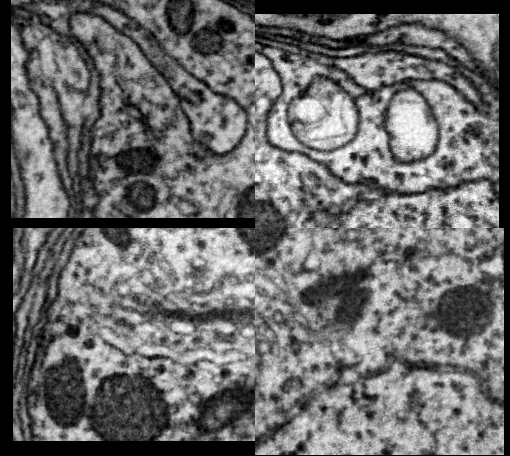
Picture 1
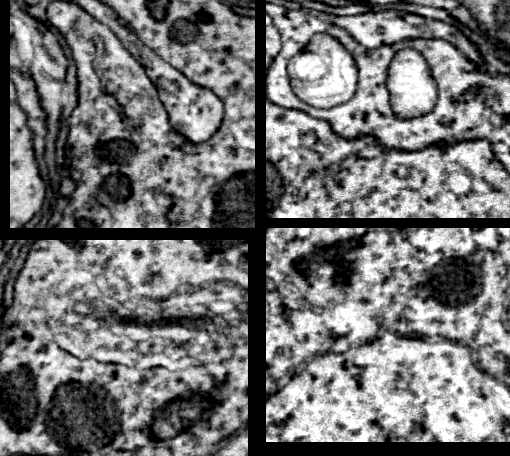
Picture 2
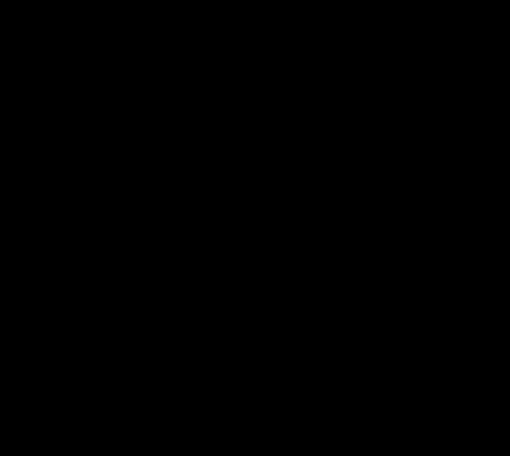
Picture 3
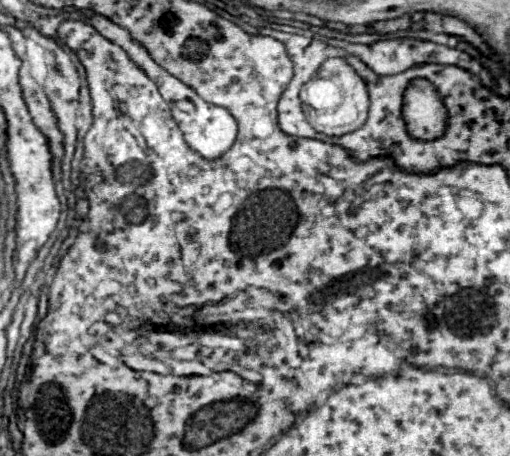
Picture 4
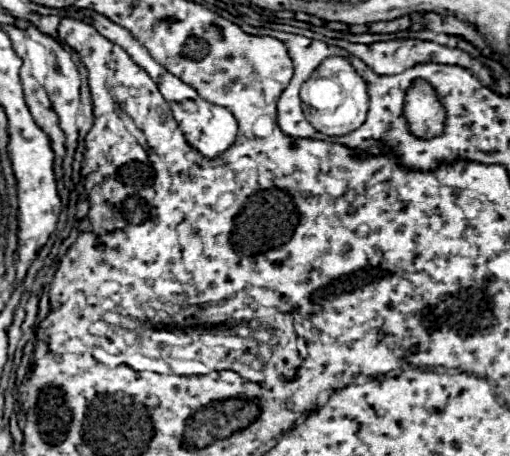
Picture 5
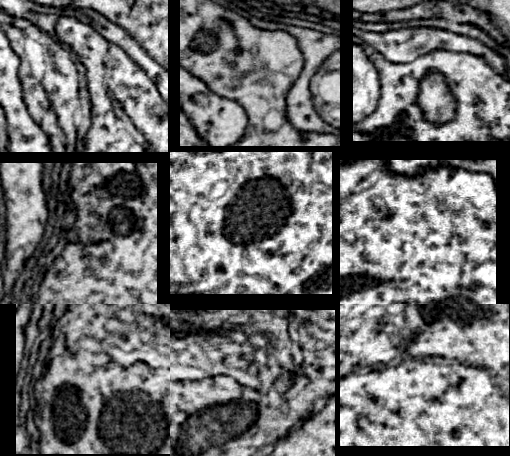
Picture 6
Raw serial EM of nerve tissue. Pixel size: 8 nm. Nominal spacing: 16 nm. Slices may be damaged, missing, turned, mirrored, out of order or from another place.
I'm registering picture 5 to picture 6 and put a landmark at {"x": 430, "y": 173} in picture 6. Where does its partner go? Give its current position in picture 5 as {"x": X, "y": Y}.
{"x": 445, "y": 165}

